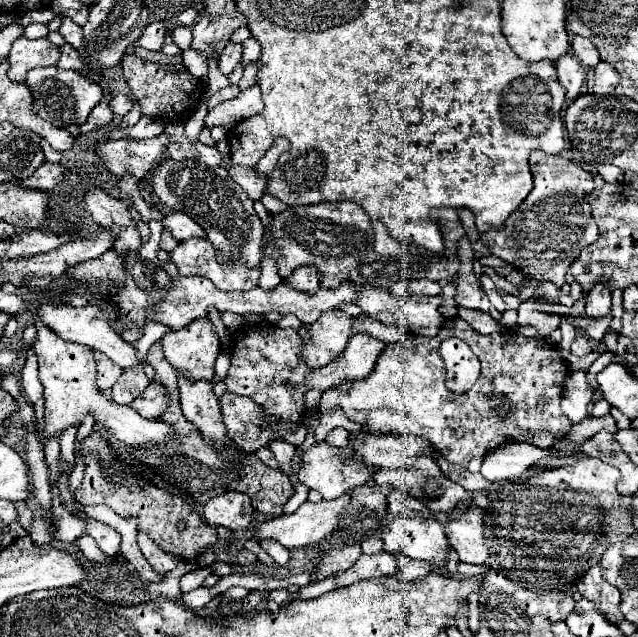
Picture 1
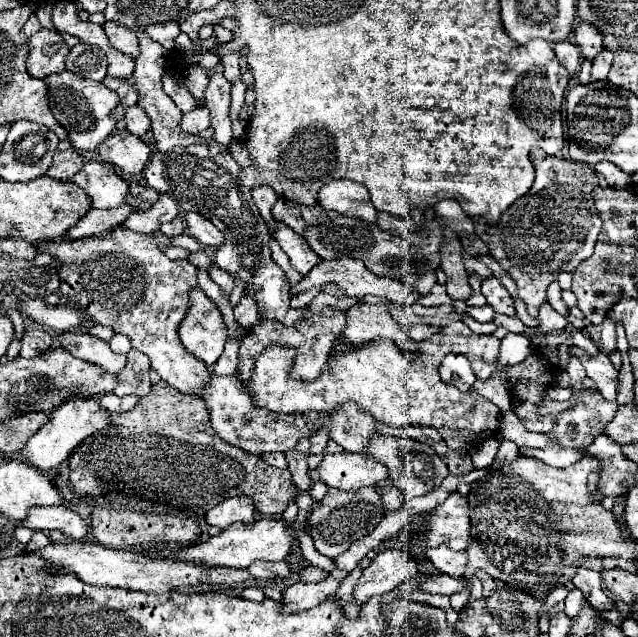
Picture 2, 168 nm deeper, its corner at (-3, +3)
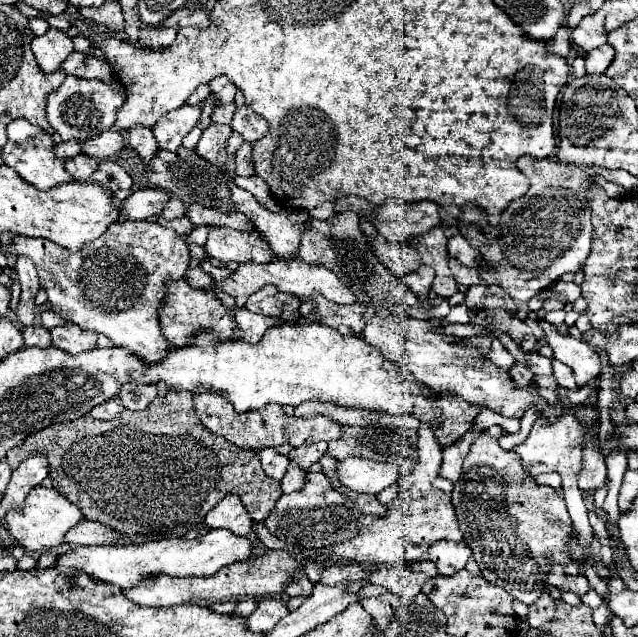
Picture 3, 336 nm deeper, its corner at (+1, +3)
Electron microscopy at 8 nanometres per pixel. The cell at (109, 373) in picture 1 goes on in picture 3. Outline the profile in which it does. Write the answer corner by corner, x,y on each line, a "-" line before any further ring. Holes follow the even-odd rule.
74,323
54,327
54,329
50,329
50,335
52,335
52,345
70,353
72,357
86,353
90,349
96,349
96,339
98,339
96,333
78,329
78,325
74,325

